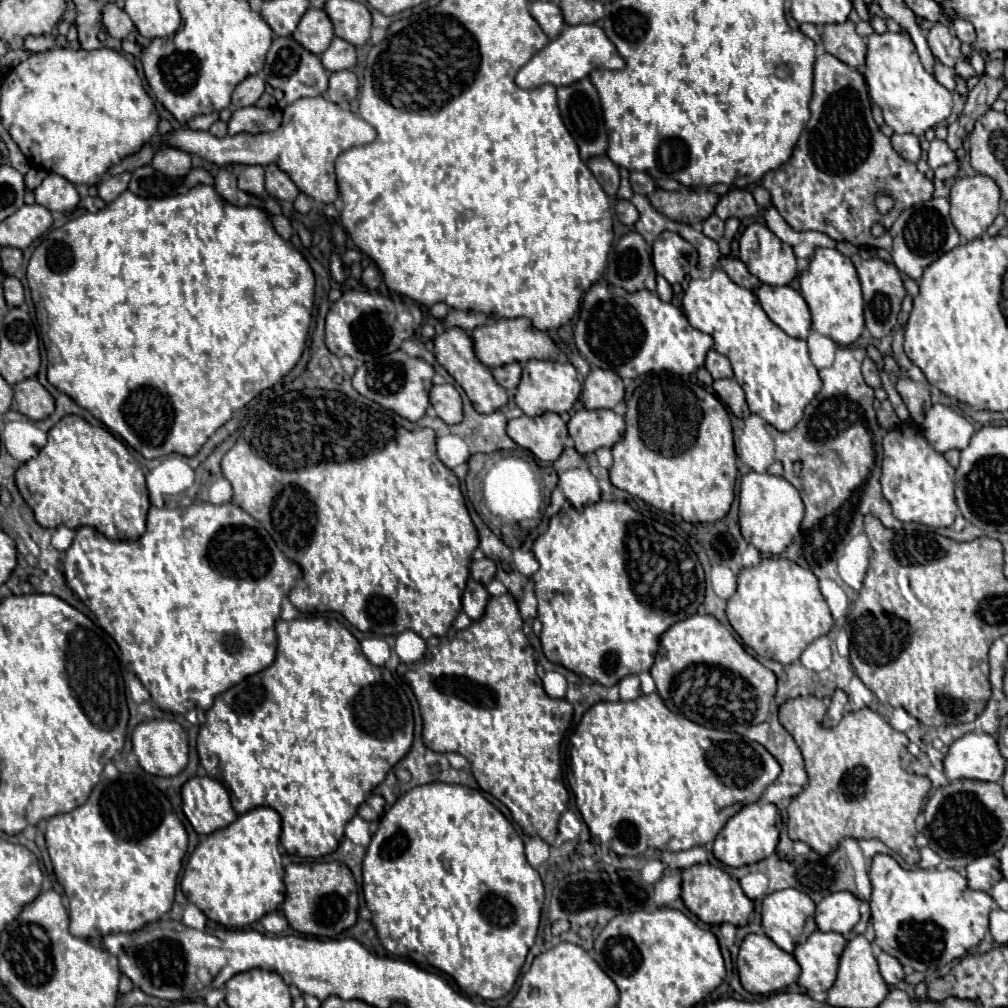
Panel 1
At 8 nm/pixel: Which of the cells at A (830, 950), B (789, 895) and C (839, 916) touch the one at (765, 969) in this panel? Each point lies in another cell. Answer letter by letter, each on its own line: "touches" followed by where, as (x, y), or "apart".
A: touches (798, 965)
B: touches (776, 944)
C: apart

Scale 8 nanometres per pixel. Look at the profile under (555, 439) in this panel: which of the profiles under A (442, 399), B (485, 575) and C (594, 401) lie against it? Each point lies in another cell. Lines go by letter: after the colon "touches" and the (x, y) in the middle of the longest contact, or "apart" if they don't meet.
A: apart
B: apart
C: apart

